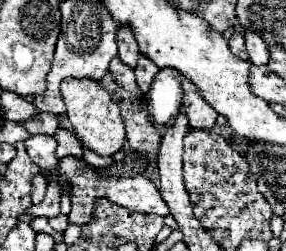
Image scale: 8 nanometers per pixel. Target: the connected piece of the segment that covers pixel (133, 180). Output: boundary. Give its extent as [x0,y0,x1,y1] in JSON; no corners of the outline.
[43,157,169,225]

